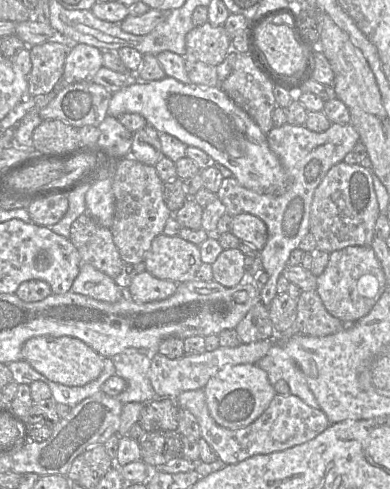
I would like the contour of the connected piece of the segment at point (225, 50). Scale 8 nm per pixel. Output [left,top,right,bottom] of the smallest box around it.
[186,22,232,66]

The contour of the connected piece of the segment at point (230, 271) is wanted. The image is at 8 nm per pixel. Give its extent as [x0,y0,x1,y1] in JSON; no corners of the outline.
[212,249,245,288]

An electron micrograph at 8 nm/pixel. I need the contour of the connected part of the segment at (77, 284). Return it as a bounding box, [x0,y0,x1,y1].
[70,263,128,303]

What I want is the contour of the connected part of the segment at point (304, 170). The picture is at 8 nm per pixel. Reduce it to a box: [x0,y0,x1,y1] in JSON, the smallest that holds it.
[216,123,360,307]

